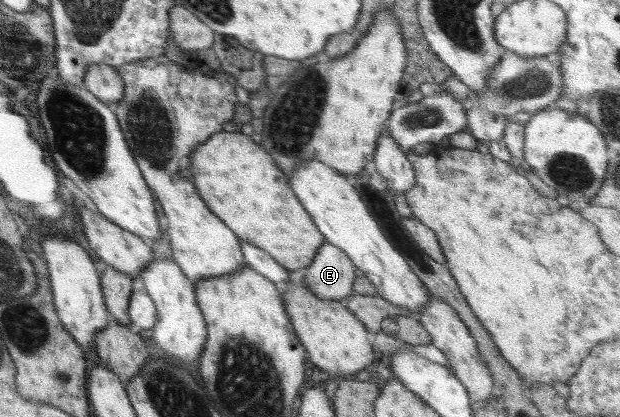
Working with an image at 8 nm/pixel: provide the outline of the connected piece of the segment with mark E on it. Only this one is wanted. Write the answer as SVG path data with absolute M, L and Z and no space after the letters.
M323 243L306 269L303 283L318 299L342 302L353 293L356 266L334 244Z

